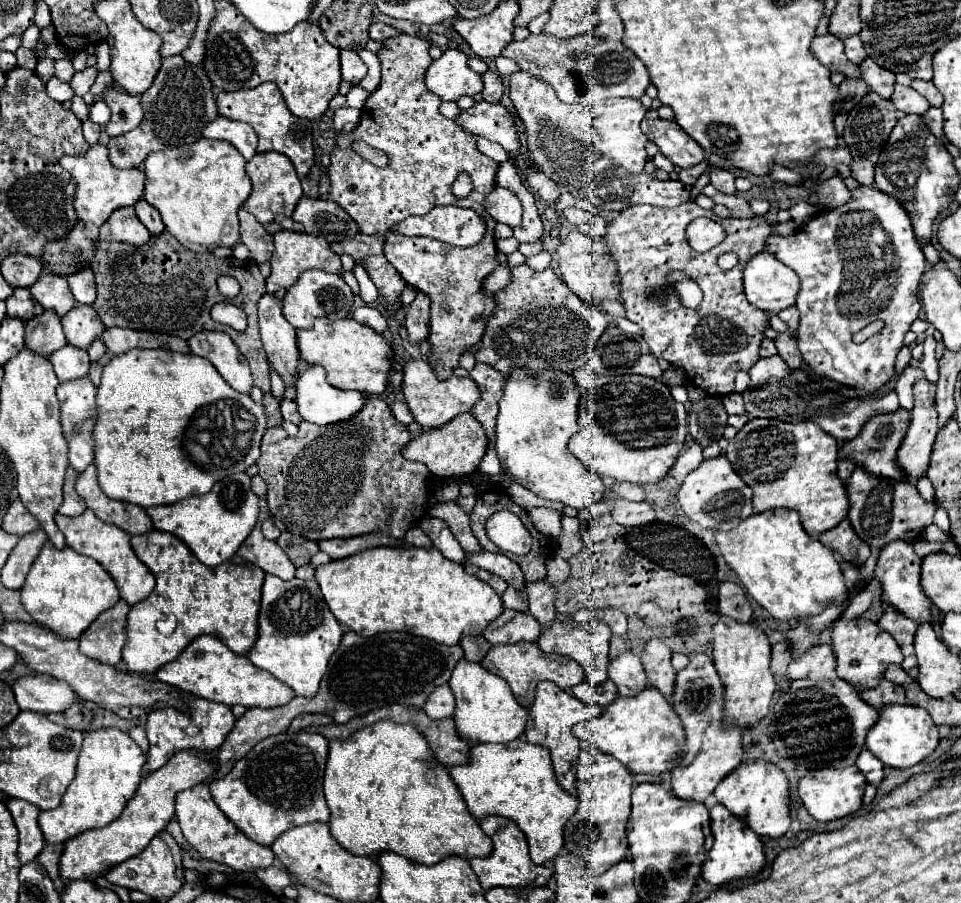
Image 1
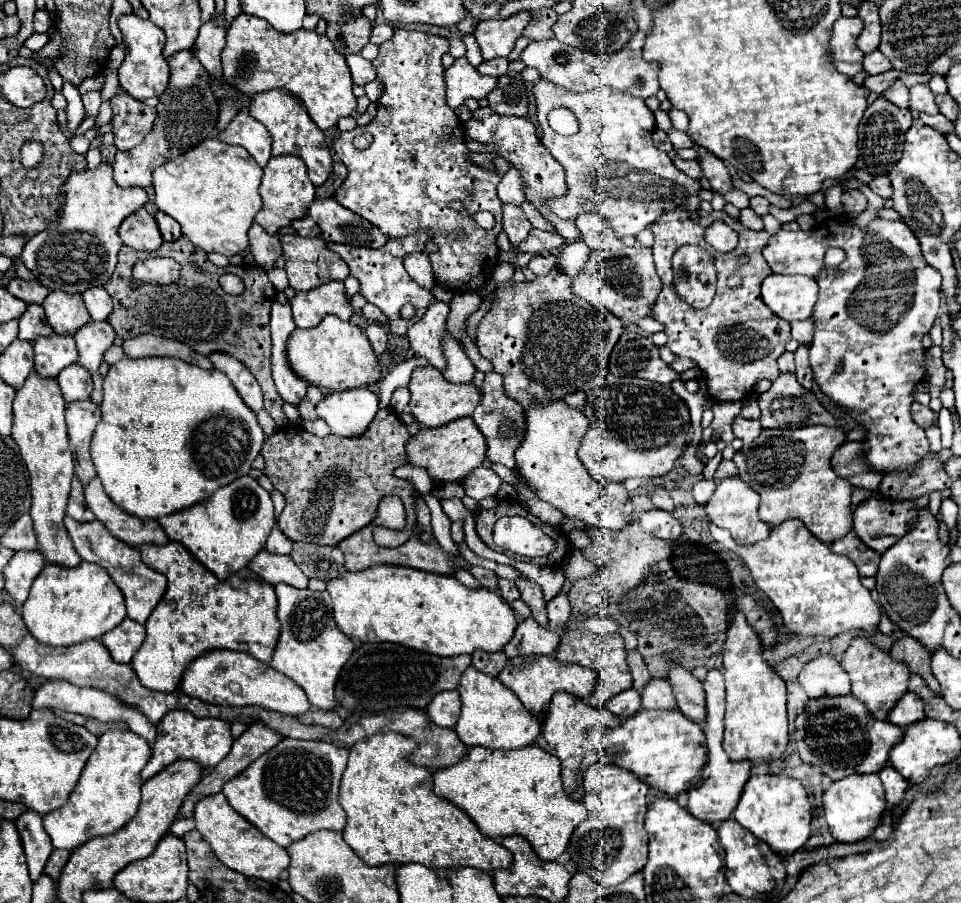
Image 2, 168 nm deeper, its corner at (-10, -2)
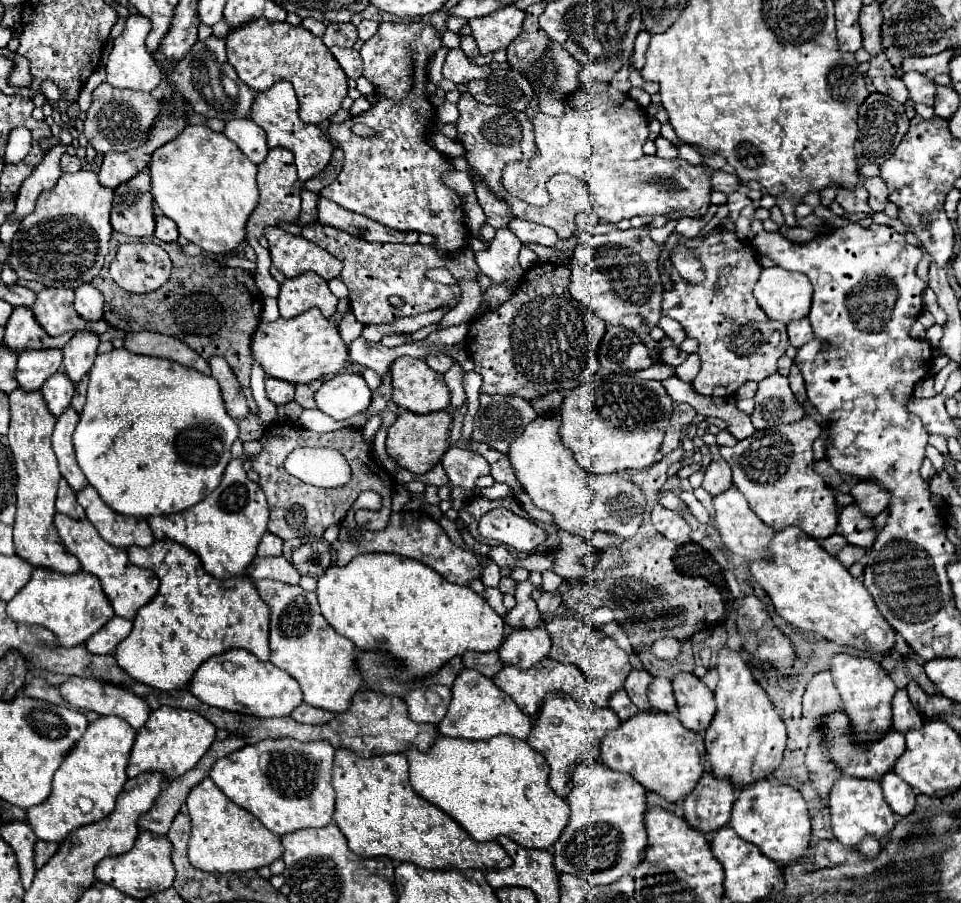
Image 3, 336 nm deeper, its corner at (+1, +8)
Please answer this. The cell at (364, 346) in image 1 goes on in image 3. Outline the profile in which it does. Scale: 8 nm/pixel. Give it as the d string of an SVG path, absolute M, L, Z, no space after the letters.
M317 307L293 319L279 317L269 325L261 325L259 331L253 335L251 353L253 353L253 359L257 359L265 369L265 375L283 379L295 385L311 383L319 377L335 375L343 371L349 361L349 345L339 335L337 323L331 319L325 319L325 315Z

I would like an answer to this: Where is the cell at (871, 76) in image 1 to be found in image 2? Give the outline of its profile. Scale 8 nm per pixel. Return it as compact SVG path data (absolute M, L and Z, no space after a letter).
M896 81L888 91L884 91L884 97L894 103L896 107L910 107L910 97L908 97L908 87L902 81Z

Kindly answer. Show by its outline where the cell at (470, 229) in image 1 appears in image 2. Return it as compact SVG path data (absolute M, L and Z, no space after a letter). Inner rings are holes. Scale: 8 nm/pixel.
M416 231L416 235L408 235L402 239L390 239L382 249L368 249L368 247L352 247L352 245L336 245L336 243L328 243L328 247L338 253L346 265L350 267L350 275L356 277L360 281L360 295L382 309L382 313L390 319L388 323L388 331L394 335L406 335L408 327L412 325L412 321L420 319L420 315L424 315L424 311L428 309L428 303L434 303L434 295L430 295L428 289L420 287L404 269L402 259L410 253L422 253L426 241L430 241L430 235L424 231ZM412 303L416 307L416 317L406 321L400 317L400 307Z

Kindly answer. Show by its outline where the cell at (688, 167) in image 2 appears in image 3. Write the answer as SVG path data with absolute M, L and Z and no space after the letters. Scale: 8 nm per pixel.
M657 137L655 139L655 145L657 145L657 157L661 157L661 159L673 159L673 157L677 157L677 147L673 145L673 143L669 143L665 137Z

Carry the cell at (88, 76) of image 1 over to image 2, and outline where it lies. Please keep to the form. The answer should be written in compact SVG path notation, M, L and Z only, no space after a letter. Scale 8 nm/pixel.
M88 91L82 95L82 103L86 107L86 115L88 117L96 117L98 109L100 109L100 91Z

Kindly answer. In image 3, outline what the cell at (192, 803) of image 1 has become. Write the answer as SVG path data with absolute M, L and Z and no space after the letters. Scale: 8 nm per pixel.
M211 777L191 789L187 797L189 817L191 817L191 839L189 839L189 861L193 867L209 873L225 871L251 871L271 865L283 855L281 837L273 835L267 827L257 821L249 811L241 809L225 797L225 793L213 783Z

